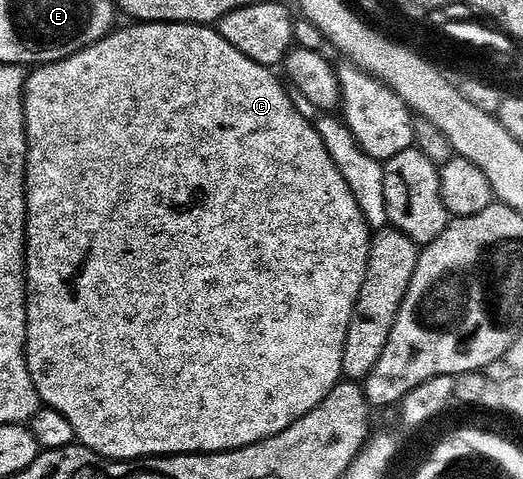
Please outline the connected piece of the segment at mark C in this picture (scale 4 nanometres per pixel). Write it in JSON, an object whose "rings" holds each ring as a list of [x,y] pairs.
{"rings":[[[143,22],[143,23],[140,23],[140,24],[129,24],[129,25],[133,25],[133,26],[129,26],[129,27],[127,27],[127,28],[126,28],[126,30],[121,30],[121,29],[122,29],[122,28],[117,28],[117,29],[114,29],[114,31],[113,31],[113,33],[112,33],[112,34],[109,34],[109,35],[107,35],[107,36],[106,36],[106,37],[105,37],[105,38],[104,38],[104,39],[103,39],[103,40],[99,40],[99,41],[98,41],[98,42],[96,42],[96,43],[95,43],[95,44],[91,44],[91,45],[90,45],[90,46],[88,46],[88,47],[87,47],[87,48],[83,48],[83,52],[75,52],[75,56],[71,56],[71,57],[70,57],[70,58],[68,58],[68,59],[67,59],[67,60],[59,60],[59,61],[58,61],[58,62],[52,62],[52,63],[51,63],[51,64],[47,64],[47,65],[46,65],[46,66],[39,66],[39,67],[36,67],[36,69],[34,69],[34,70],[33,70],[33,71],[32,71],[32,73],[30,73],[30,74],[29,74],[29,75],[28,75],[28,77],[26,77],[26,79],[25,79],[25,135],[26,135],[26,136],[27,136],[27,140],[28,140],[28,141],[29,141],[29,156],[28,156],[28,159],[27,159],[27,165],[26,165],[26,167],[25,167],[25,307],[26,307],[26,308],[27,308],[27,336],[26,336],[26,337],[25,337],[25,359],[26,359],[26,360],[27,360],[27,368],[28,368],[28,369],[29,369],[29,371],[30,371],[30,372],[31,372],[31,380],[32,380],[32,381],[33,381],[33,383],[34,383],[34,384],[35,384],[35,388],[36,388],[36,389],[37,389],[37,396],[38,396],[38,399],[40,399],[40,401],[41,401],[41,402],[42,402],[42,403],[44,403],[44,405],[45,405],[45,406],[46,406],[46,407],[48,407],[48,409],[50,409],[50,410],[54,410],[54,411],[55,411],[55,412],[63,412],[63,416],[67,416],[67,420],[68,420],[68,422],[69,422],[69,423],[70,423],[70,424],[71,424],[71,428],[75,428],[75,439],[76,439],[76,441],[77,441],[77,442],[78,442],[78,443],[80,443],[80,445],[81,445],[81,446],[82,446],[82,447],[84,447],[84,449],[86,449],[86,450],[93,450],[93,451],[95,451],[95,452],[96,452],[96,454],[99,454],[99,455],[101,455],[101,457],[102,457],[102,458],[111,458],[111,459],[113,459],[113,461],[115,461],[115,462],[131,462],[131,461],[134,461],[134,460],[136,460],[136,459],[139,459],[139,458],[156,458],[156,457],[158,457],[158,456],[172,456],[172,455],[174,455],[174,454],[223,454],[223,453],[225,453],[225,451],[227,451],[227,450],[241,450],[241,449],[242,449],[242,448],[243,448],[243,447],[244,447],[244,446],[250,446],[250,445],[251,445],[251,444],[255,444],[255,443],[256,443],[256,442],[262,442],[262,441],[263,441],[263,440],[267,440],[267,439],[268,439],[268,438],[270,438],[270,437],[271,437],[271,436],[275,436],[275,435],[276,435],[276,434],[278,434],[278,433],[279,433],[279,432],[283,432],[283,431],[284,431],[284,430],[285,430],[285,429],[287,429],[287,428],[288,428],[288,426],[290,426],[290,425],[291,425],[291,424],[295,424],[295,423],[296,423],[296,422],[298,422],[298,420],[300,420],[300,418],[302,418],[302,417],[303,417],[303,416],[307,416],[307,415],[308,415],[308,414],[309,414],[309,413],[311,413],[311,411],[312,411],[312,410],[313,410],[313,409],[314,409],[314,408],[316,408],[316,407],[317,407],[317,406],[318,406],[318,405],[319,405],[319,404],[320,404],[320,402],[321,402],[321,401],[322,401],[322,400],[323,400],[323,399],[325,399],[325,397],[327,397],[327,396],[328,396],[328,395],[329,395],[329,393],[331,393],[331,392],[332,392],[332,391],[333,391],[333,389],[335,389],[335,387],[337,387],[337,383],[338,383],[338,382],[340,382],[340,381],[342,381],[342,378],[343,378],[343,375],[342,375],[342,373],[341,373],[341,369],[342,369],[342,368],[343,368],[343,348],[344,348],[344,347],[345,347],[345,341],[346,341],[346,340],[347,340],[347,332],[348,332],[348,331],[349,331],[349,325],[350,325],[350,324],[351,324],[351,320],[352,320],[352,319],[353,319],[353,313],[354,313],[354,312],[355,312],[355,308],[356,308],[356,307],[357,307],[357,301],[358,301],[358,300],[359,300],[359,292],[360,292],[360,291],[361,291],[361,289],[362,289],[362,288],[363,288],[363,280],[364,280],[364,279],[365,279],[365,277],[366,277],[366,276],[367,276],[367,264],[368,264],[368,263],[369,263],[369,244],[370,244],[370,241],[371,241],[371,231],[370,231],[370,229],[369,229],[369,226],[368,226],[368,222],[367,222],[367,220],[366,220],[366,219],[365,219],[365,218],[364,218],[364,216],[363,216],[363,212],[361,212],[361,211],[360,211],[360,208],[359,208],[359,204],[358,204],[358,203],[357,203],[357,202],[356,202],[356,200],[355,200],[355,196],[353,196],[353,195],[352,195],[352,192],[351,192],[351,188],[349,188],[349,187],[348,187],[348,186],[347,186],[347,181],[345,181],[345,180],[343,180],[343,175],[342,175],[342,173],[341,173],[341,172],[339,172],[339,169],[338,169],[338,168],[336,168],[336,166],[335,166],[335,161],[333,161],[333,159],[332,159],[332,153],[331,153],[331,150],[330,150],[330,148],[329,148],[329,149],[328,149],[328,148],[327,148],[327,147],[325,147],[325,142],[324,142],[324,140],[323,140],[323,139],[321,139],[321,134],[320,134],[320,132],[319,132],[319,131],[317,131],[317,129],[318,129],[318,127],[317,127],[317,126],[316,126],[316,125],[314,125],[314,123],[311,123],[311,122],[308,122],[308,121],[307,121],[307,120],[303,120],[303,116],[299,116],[299,108],[295,108],[295,104],[291,104],[291,100],[290,100],[290,99],[289,99],[289,92],[288,92],[288,89],[286,89],[286,87],[285,87],[285,86],[284,86],[284,85],[283,85],[283,86],[282,86],[282,87],[281,87],[281,82],[280,82],[280,80],[279,80],[279,79],[277,79],[277,78],[276,78],[276,76],[275,76],[275,75],[273,75],[273,74],[276,74],[276,73],[274,73],[274,71],[273,71],[273,70],[272,70],[272,69],[270,69],[270,67],[267,67],[267,66],[260,66],[260,65],[259,65],[259,64],[255,64],[255,60],[251,60],[251,59],[250,59],[250,58],[248,58],[248,57],[247,57],[247,56],[243,56],[243,52],[239,52],[239,48],[231,48],[231,44],[227,44],[227,40],[223,40],[223,36],[222,36],[222,35],[221,35],[221,34],[219,34],[219,33],[217,33],[217,31],[216,31],[216,29],[213,29],[213,28],[210,28],[210,27],[209,27],[209,26],[208,26],[208,25],[205,25],[205,24],[194,24],[194,23],[192,23],[192,22]]]}

